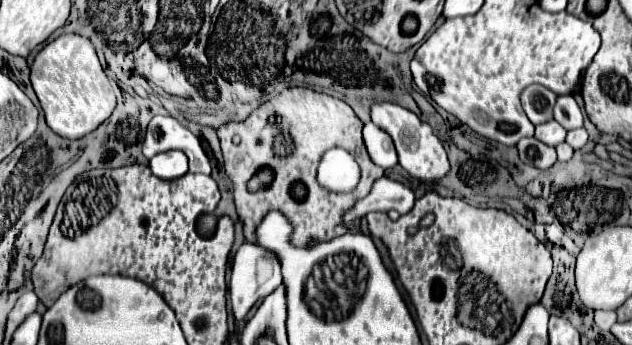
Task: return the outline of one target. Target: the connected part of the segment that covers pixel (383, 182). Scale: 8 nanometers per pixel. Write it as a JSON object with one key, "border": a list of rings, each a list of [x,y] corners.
{"border":[[[389,177],[377,179],[371,193],[365,199],[359,199],[349,211],[343,215],[343,227],[355,227],[355,221],[365,217],[369,211],[389,211],[395,209],[401,215],[411,211],[415,203],[415,195],[409,187],[405,187],[399,181],[393,181]]]}

